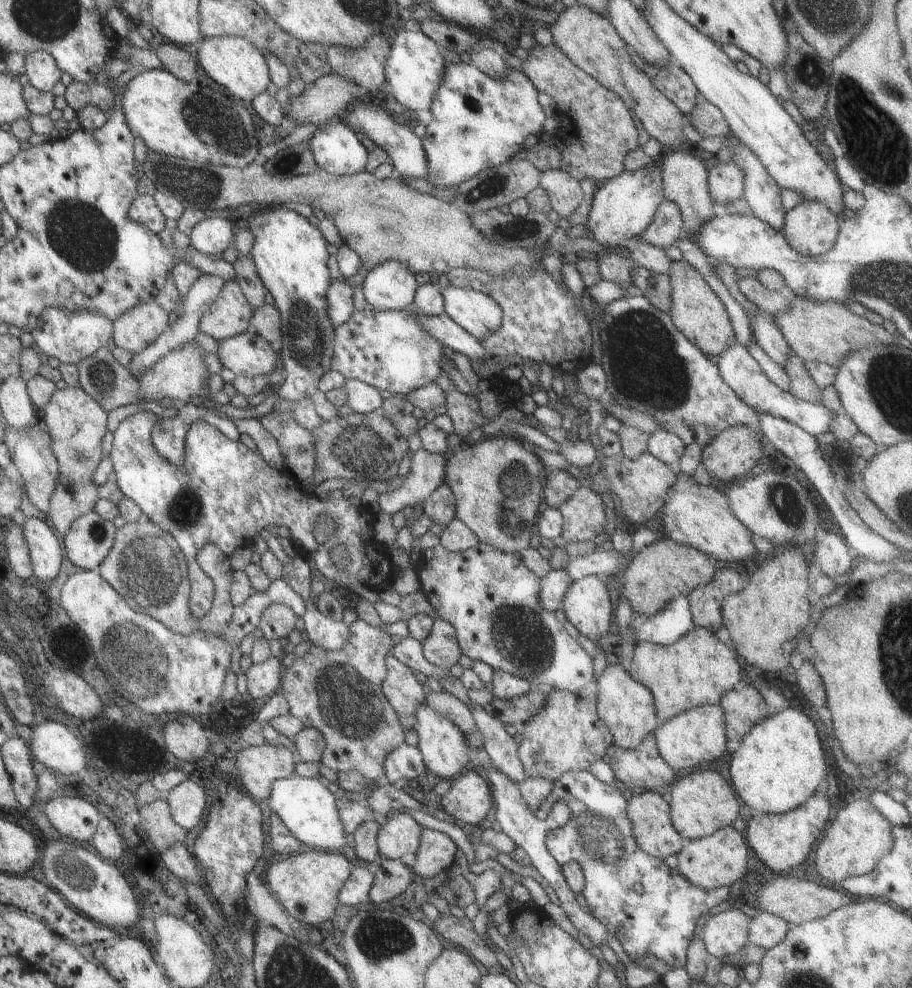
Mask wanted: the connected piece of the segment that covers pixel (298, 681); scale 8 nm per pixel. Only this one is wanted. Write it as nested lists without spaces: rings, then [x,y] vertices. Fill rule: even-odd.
[[[356,619],[349,624],[347,642],[339,650],[325,650],[313,645],[307,653],[296,657],[291,666],[282,670],[277,690],[287,701],[287,714],[297,718],[304,727],[315,728],[321,734],[323,750],[319,762],[334,772],[359,772],[365,780],[380,780],[383,775],[382,759],[404,742],[405,730],[397,722],[395,712],[391,710],[381,692],[381,680],[387,674],[383,660],[390,654],[393,646],[391,638],[384,631],[379,632],[377,628]]]

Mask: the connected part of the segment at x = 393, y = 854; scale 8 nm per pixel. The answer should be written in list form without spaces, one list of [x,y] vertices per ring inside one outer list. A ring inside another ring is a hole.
[[[406,812],[391,818],[387,816],[379,820],[375,846],[385,859],[399,859],[402,854],[413,855],[419,844],[421,830],[422,826]]]

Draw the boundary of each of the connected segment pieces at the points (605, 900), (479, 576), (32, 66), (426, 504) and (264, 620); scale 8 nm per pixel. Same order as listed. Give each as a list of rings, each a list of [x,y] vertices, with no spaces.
[[[571,769],[553,781],[551,792],[545,796],[543,802],[533,810],[537,820],[545,820],[550,813],[551,806],[561,800],[573,815],[571,822],[551,828],[545,834],[544,845],[547,854],[557,862],[575,862],[581,868],[583,884],[581,894],[585,898],[586,909],[608,930],[611,936],[621,944],[621,950],[633,960],[653,956],[663,961],[669,967],[683,966],[687,944],[694,936],[697,919],[723,900],[728,900],[730,888],[719,886],[712,890],[701,890],[682,878],[676,868],[669,868],[661,858],[648,856],[639,850],[633,839],[632,829],[627,818],[627,802],[619,789],[598,780],[589,772]]]
[[[478,541],[466,550],[449,552],[438,543],[420,554],[415,570],[420,592],[437,616],[451,624],[463,656],[524,678],[532,688],[550,687],[579,692],[594,682],[591,657],[569,636],[552,612],[541,610],[537,604],[538,577],[525,568],[517,551],[504,552]]]
[[[32,51],[25,56],[23,74],[27,78],[27,85],[39,91],[51,91],[62,73],[47,52]]]
[[[441,484],[434,488],[423,500],[422,512],[427,514],[433,523],[444,527],[455,518],[455,501],[451,489]]]
[[[269,604],[265,606],[266,610],[259,614],[257,628],[261,630],[266,639],[285,638],[293,632],[297,616],[283,604]]]

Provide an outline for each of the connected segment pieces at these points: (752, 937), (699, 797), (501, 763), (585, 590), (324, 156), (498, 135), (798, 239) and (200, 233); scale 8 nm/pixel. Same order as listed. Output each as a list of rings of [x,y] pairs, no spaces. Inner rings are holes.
[[[759,913],[753,917],[747,926],[746,945],[760,946],[767,950],[778,944],[790,930],[785,920],[771,916],[771,914]]]
[[[712,770],[678,773],[667,792],[671,825],[686,841],[708,836],[719,828],[730,826],[739,815],[739,802],[735,792],[720,774]]]
[[[470,703],[468,708],[473,716],[474,725],[481,733],[483,750],[498,771],[514,783],[525,778],[516,755],[517,742],[505,732],[504,724],[489,716],[481,706]]]
[[[597,576],[572,579],[561,598],[560,608],[578,634],[592,641],[615,633],[614,610],[611,610],[609,594]]]
[[[331,123],[315,130],[309,139],[309,148],[315,164],[334,175],[363,172],[367,162],[366,148],[343,123]]]
[[[462,56],[461,62],[450,62],[443,58],[443,72],[439,76],[439,84],[433,92],[433,100],[428,111],[430,122],[425,126],[422,140],[425,162],[427,162],[427,180],[435,188],[455,186],[478,172],[505,162],[519,150],[524,150],[523,140],[538,134],[545,116],[537,104],[538,91],[527,80],[526,76],[509,66],[503,78],[489,78],[479,72]]]
[[[801,200],[785,211],[785,241],[795,252],[806,256],[824,254],[835,242],[841,220],[817,200]]]
[[[211,217],[200,220],[189,232],[190,246],[203,254],[221,254],[228,248],[233,236],[232,221]]]

